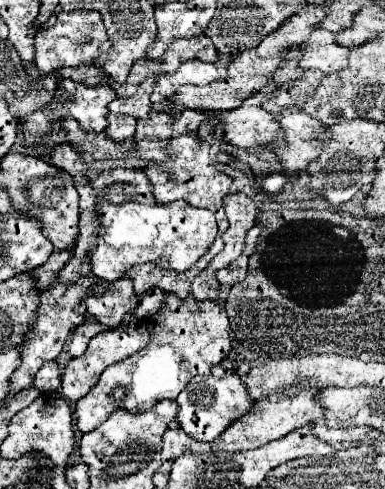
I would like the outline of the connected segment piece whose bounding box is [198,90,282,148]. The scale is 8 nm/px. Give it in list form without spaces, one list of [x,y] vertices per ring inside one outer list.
[[[256,92],[252,94],[250,98],[242,100],[242,104],[234,110],[228,110],[228,112],[218,112],[218,114],[210,114],[208,120],[198,128],[198,140],[206,142],[210,136],[214,136],[216,130],[220,130],[224,134],[224,140],[232,146],[240,146],[240,148],[256,148],[256,146],[262,146],[262,144],[270,144],[270,140],[280,140],[282,136],[278,136],[278,124],[274,124],[274,118],[272,114],[268,114],[266,110],[260,108],[260,102],[266,100],[266,98],[272,98],[270,92]]]

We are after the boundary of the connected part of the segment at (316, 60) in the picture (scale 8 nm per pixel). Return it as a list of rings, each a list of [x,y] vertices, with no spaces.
[[[316,28],[308,42],[302,46],[300,68],[318,68],[324,74],[334,74],[348,66],[348,48],[334,42],[334,34],[322,28]]]

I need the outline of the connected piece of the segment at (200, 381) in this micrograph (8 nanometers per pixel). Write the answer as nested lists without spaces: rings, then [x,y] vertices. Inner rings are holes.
[[[214,366],[208,376],[196,376],[192,382],[186,384],[186,388],[176,398],[178,414],[176,422],[182,432],[186,432],[194,440],[216,440],[226,424],[232,420],[238,420],[238,416],[244,416],[252,408],[252,400],[242,384],[242,380],[222,366]]]

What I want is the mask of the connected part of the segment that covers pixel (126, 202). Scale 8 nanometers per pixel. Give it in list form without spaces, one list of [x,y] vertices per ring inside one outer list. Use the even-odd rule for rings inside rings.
[[[106,170],[92,180],[92,188],[96,194],[100,230],[98,244],[90,254],[90,260],[92,272],[98,278],[114,282],[134,264],[144,262],[156,262],[160,268],[184,272],[208,252],[216,238],[216,218],[210,210],[194,208],[184,200],[172,204],[154,204],[150,180],[146,180],[142,170]]]

